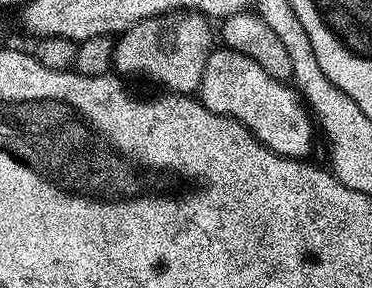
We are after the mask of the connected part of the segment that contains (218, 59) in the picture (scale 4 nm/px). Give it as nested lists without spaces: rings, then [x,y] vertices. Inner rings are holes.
[[[224,46],[214,47],[203,70],[199,99],[207,110],[218,112],[221,116],[230,116],[244,124],[260,144],[266,144],[272,152],[277,152],[281,156],[305,158],[313,148],[315,120],[306,101],[286,81],[271,78],[271,74],[267,74],[267,70],[259,66],[259,62],[251,62],[247,54],[239,54]]]

